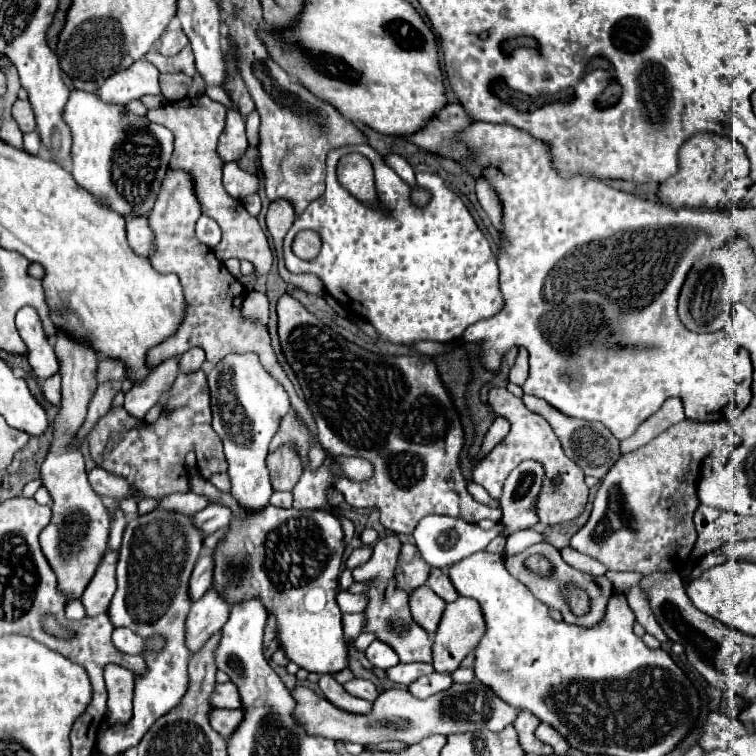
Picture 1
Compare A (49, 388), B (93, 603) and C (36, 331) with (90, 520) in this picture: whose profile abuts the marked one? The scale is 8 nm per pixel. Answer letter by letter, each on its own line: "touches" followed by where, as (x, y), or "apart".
A: touches (60, 388)
B: touches (93, 574)
C: touches (56, 355)

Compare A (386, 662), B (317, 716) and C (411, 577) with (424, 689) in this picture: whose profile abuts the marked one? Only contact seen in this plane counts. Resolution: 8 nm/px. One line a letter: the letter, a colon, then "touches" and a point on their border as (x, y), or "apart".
A: apart
B: touches (428, 696)
C: apart

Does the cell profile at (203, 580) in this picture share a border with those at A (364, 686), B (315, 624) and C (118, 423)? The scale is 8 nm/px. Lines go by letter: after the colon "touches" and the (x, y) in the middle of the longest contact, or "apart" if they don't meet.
A: apart
B: touches (214, 567)
C: apart

